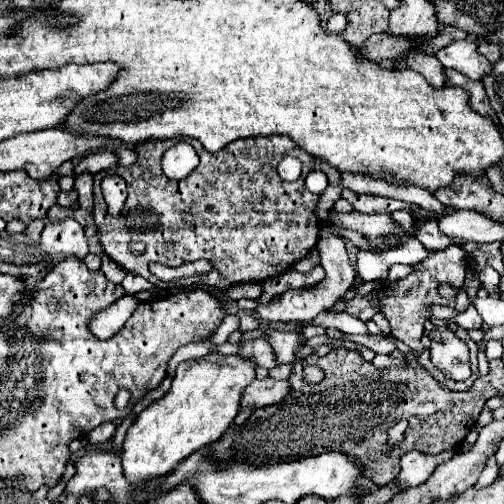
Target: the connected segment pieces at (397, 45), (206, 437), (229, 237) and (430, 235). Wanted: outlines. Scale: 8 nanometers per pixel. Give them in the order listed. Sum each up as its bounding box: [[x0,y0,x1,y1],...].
[[359,32,415,60],[123,354,255,484],[93,136,319,290],[415,220,453,252]]

